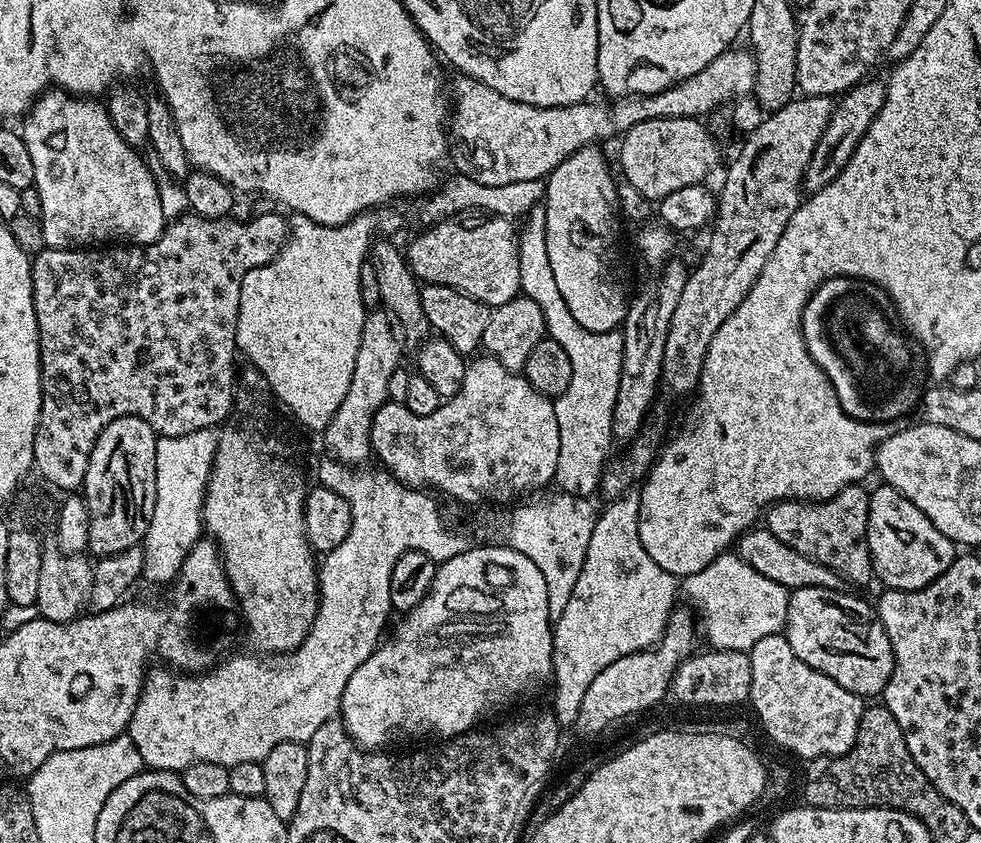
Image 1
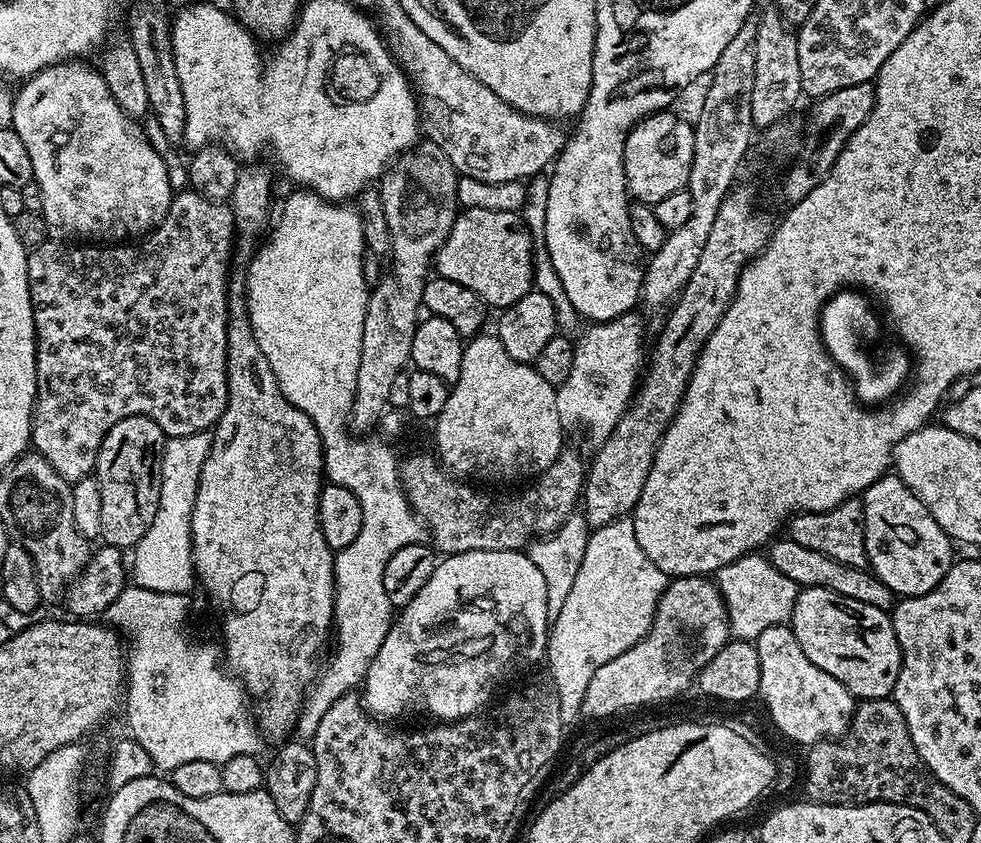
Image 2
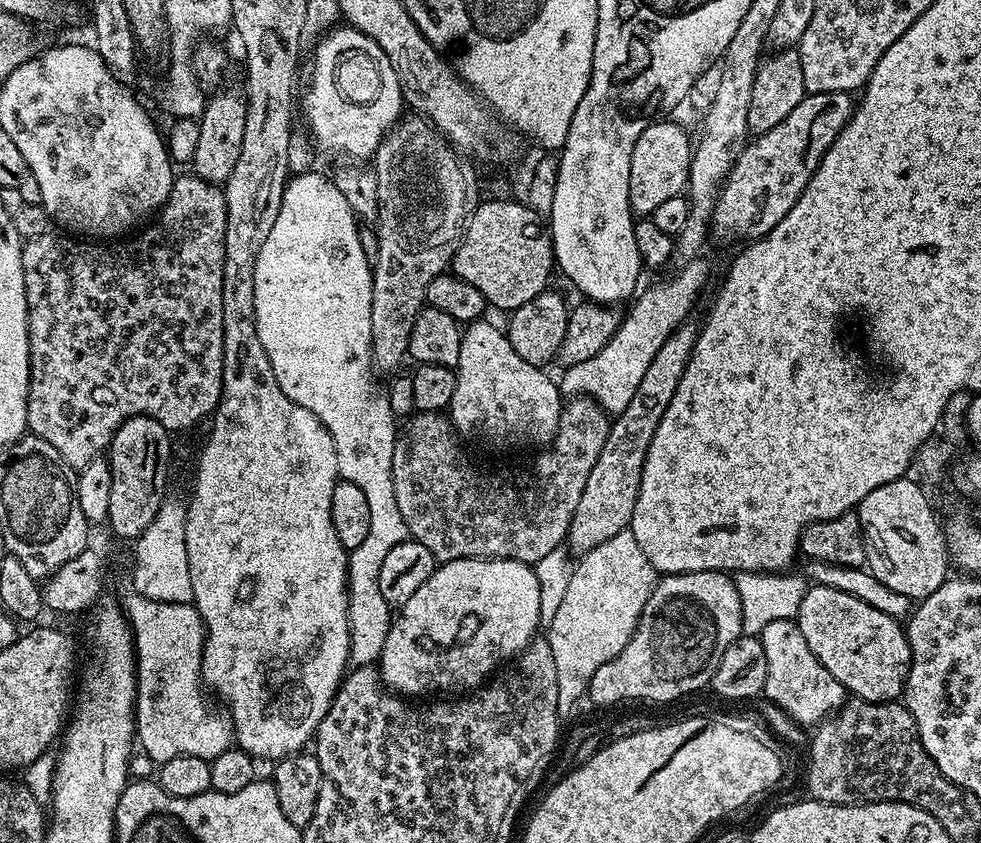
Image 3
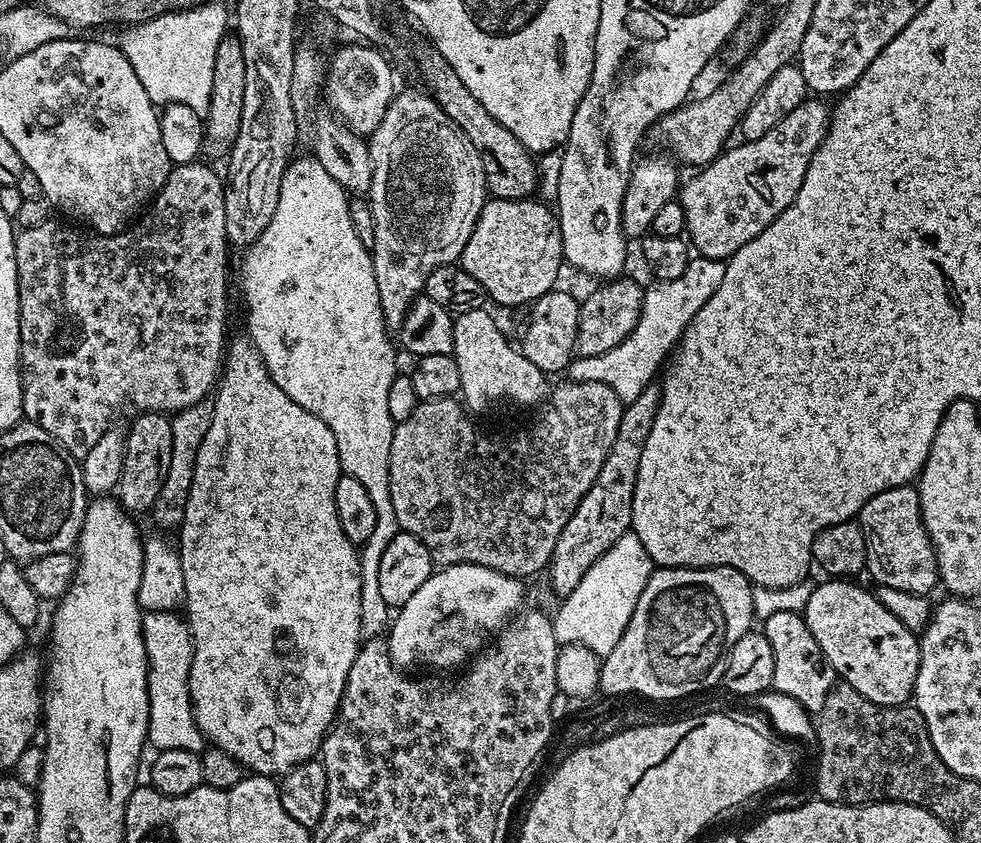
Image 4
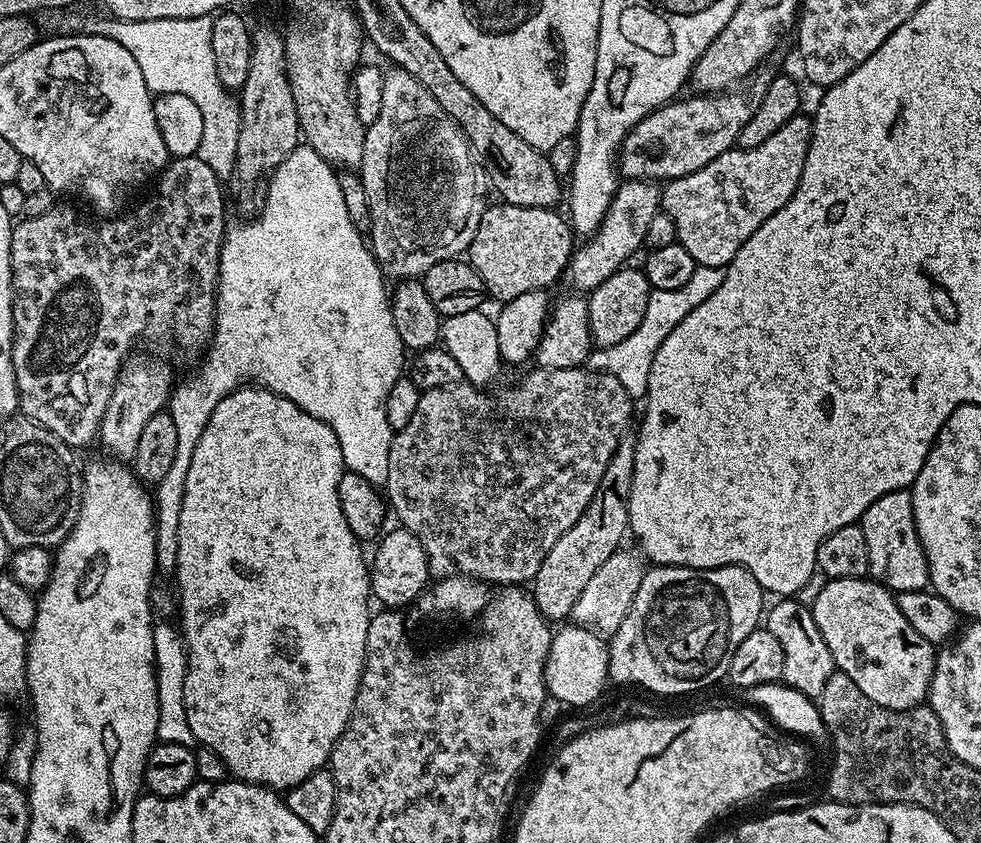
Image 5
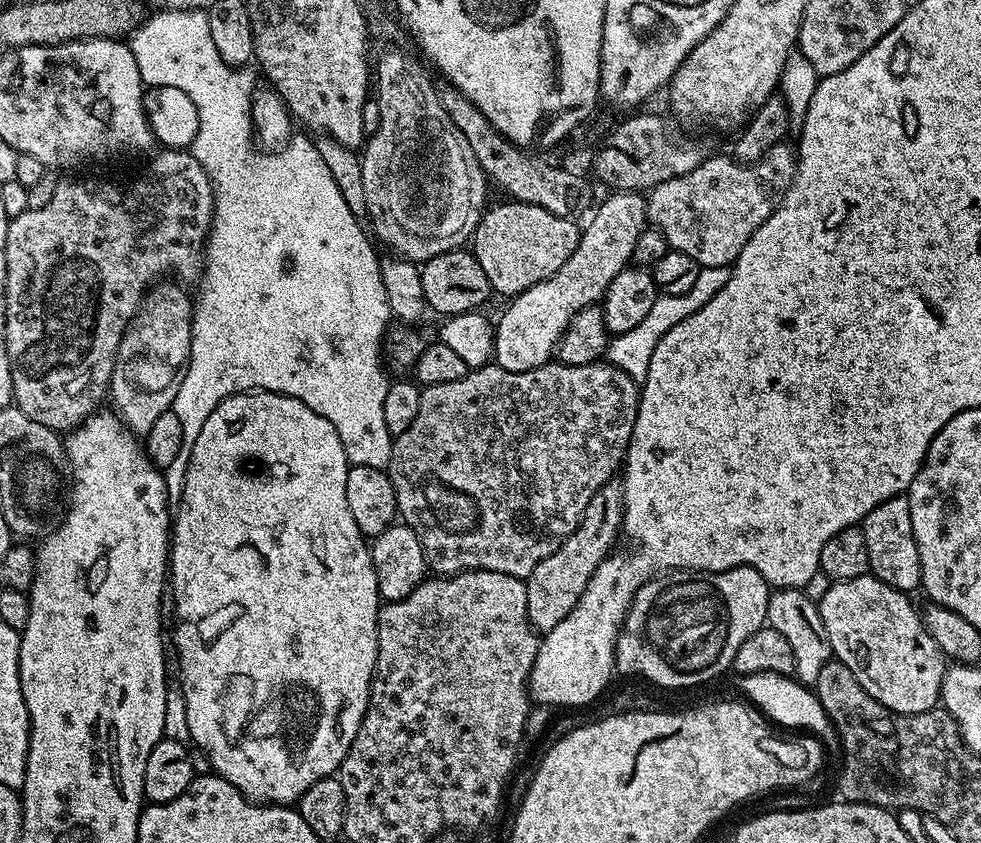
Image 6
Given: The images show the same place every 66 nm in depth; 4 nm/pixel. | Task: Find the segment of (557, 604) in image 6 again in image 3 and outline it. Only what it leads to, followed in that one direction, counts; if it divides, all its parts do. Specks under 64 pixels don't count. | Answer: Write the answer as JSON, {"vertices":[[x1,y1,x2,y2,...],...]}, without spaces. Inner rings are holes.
{"vertices":[[692,322,676,327,674,334,662,342,662,350,654,354,654,362,650,362,634,398,630,398,630,406,615,413,606,446,602,446,602,454,598,454,598,462,594,462,590,478,586,478,586,490,582,490,578,510,574,510,574,518,568,527,566,544,573,553,583,554,594,550,594,546,602,546,606,538,614,538,614,534,625,531,631,525,634,502,638,502,642,486,642,470,646,466,648,447,654,438,654,430,658,430,658,422,662,422,662,414,666,414,666,406,670,406,670,398,674,398,674,390,678,390,678,382,682,382,682,374,694,350,697,331,697,325,692,325]]}

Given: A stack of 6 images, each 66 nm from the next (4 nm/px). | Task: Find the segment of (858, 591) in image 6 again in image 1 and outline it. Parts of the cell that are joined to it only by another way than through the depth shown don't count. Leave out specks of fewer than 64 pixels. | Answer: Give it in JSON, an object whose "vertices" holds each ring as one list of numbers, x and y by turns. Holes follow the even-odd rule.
{"vertices":[[797,588,788,598,786,635,790,650,814,670,834,678,838,686,856,696,879,697,894,670,894,650,871,603,847,596,847,591]]}

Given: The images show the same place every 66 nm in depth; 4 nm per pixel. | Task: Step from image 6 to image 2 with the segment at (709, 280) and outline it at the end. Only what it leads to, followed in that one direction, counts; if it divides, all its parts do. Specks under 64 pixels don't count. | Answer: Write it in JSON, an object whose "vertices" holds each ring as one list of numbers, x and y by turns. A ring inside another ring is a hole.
{"vertices":[[633,310,622,314,613,320,593,323,575,341,573,365,569,377,558,385,556,401,558,402,558,418,563,422,565,429,572,430,575,424,581,424,588,431,593,445,599,446,605,438,618,426,618,418,626,411,634,399,638,387,638,379,642,374,642,365,646,360,646,344,644,348,644,324,640,321,641,313]]}

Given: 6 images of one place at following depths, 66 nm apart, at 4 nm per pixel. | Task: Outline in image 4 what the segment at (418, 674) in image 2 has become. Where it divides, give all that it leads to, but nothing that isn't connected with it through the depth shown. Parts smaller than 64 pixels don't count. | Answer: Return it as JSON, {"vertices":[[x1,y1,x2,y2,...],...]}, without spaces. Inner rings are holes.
{"vertices":[[449,564,441,567,439,570,433,571,430,578,426,578,426,582,422,582,422,586,418,586,418,590,414,590,414,594,410,599,398,609,395,613,394,619,391,621,390,627,386,632,386,639,388,641,388,659,397,669,400,670,444,670,440,668,457,668,463,669,485,647,488,632,491,634,499,633,500,629,513,619,521,611,522,605,520,603,524,600,524,588,519,579,515,576,507,576,498,570,490,570,486,566,474,566,473,564]]}

